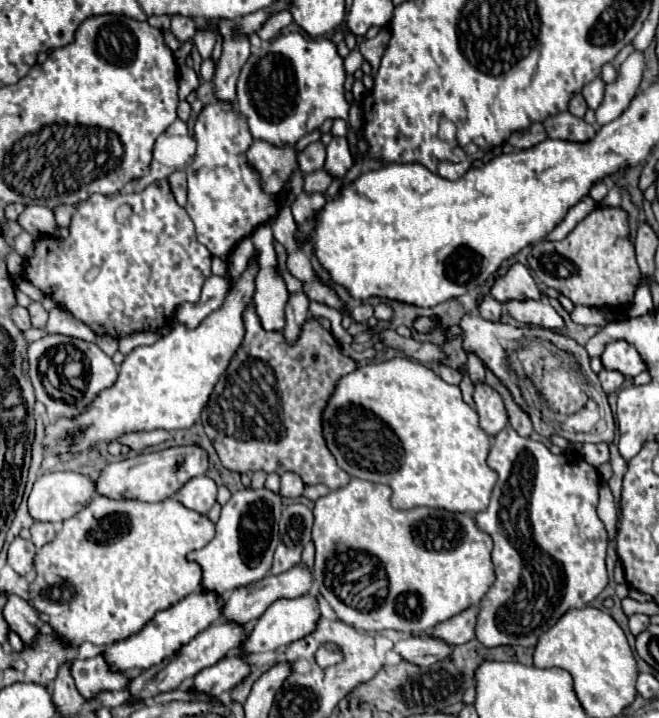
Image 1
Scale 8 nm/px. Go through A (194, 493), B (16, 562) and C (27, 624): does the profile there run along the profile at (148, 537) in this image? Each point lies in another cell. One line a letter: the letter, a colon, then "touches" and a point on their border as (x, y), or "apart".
A: touches (188, 507)
B: touches (33, 564)
C: touches (37, 611)

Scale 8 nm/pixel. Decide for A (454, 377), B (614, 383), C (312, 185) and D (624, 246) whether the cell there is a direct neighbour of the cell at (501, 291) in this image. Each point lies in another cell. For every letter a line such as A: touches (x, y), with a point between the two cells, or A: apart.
A: apart
B: apart
C: apart
D: touches (534, 277)

